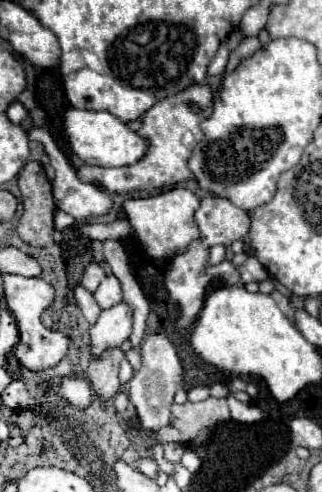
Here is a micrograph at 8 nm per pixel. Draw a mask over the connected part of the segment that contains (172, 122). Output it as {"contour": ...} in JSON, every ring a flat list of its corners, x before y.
{"contour":[[190,85,184,91,166,97,152,105,144,113,144,121,138,133,142,133,150,141,148,155,130,167,118,167,118,169,106,169,106,167,82,167,78,169,78,177,86,183,100,183,112,193,126,195,130,191,142,191,142,189,160,189,166,185,180,183,184,179,190,179,192,173,186,165,194,145,198,143,198,137,202,137,202,131,198,129,198,121,202,117,210,115,210,97,212,89,206,85]]}

